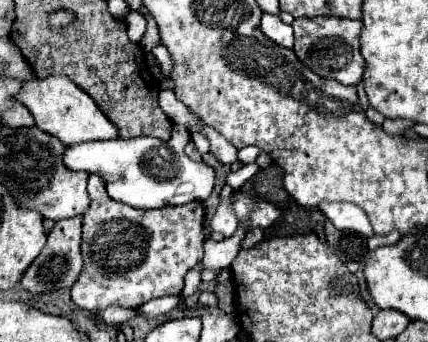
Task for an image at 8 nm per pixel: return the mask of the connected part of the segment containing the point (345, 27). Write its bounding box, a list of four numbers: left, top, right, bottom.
[294,16,364,84]

